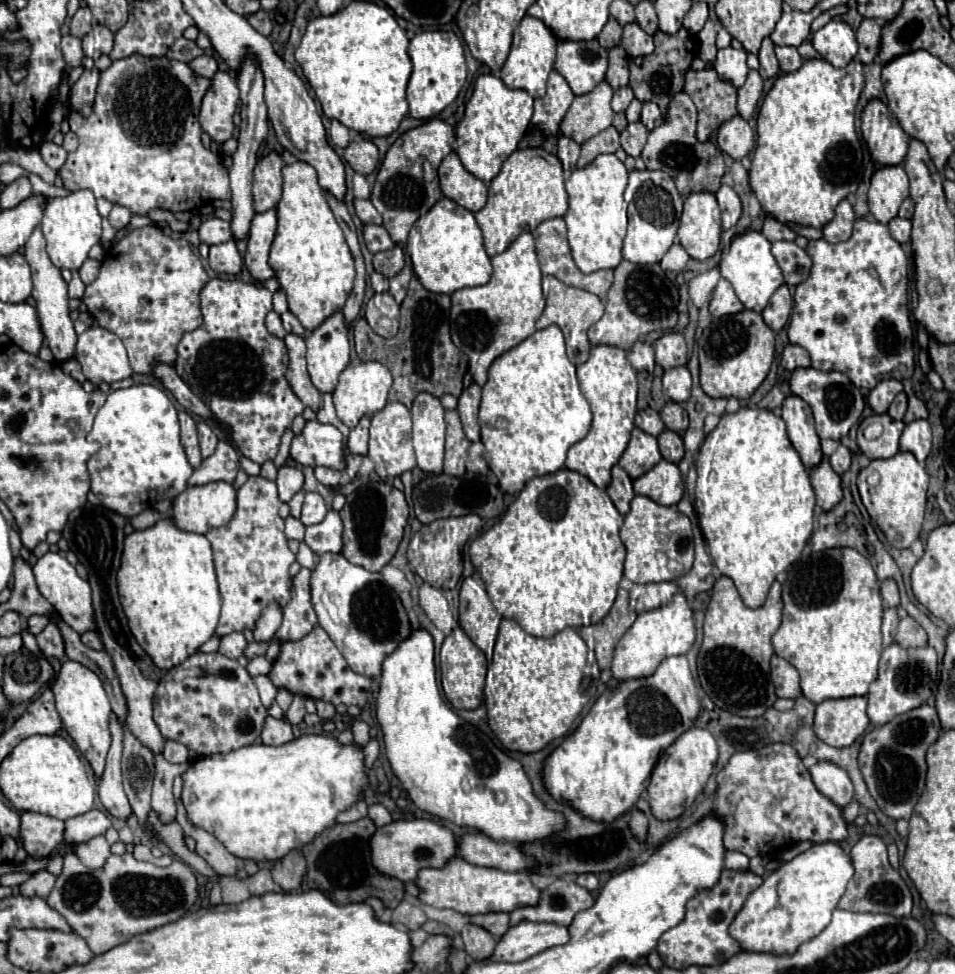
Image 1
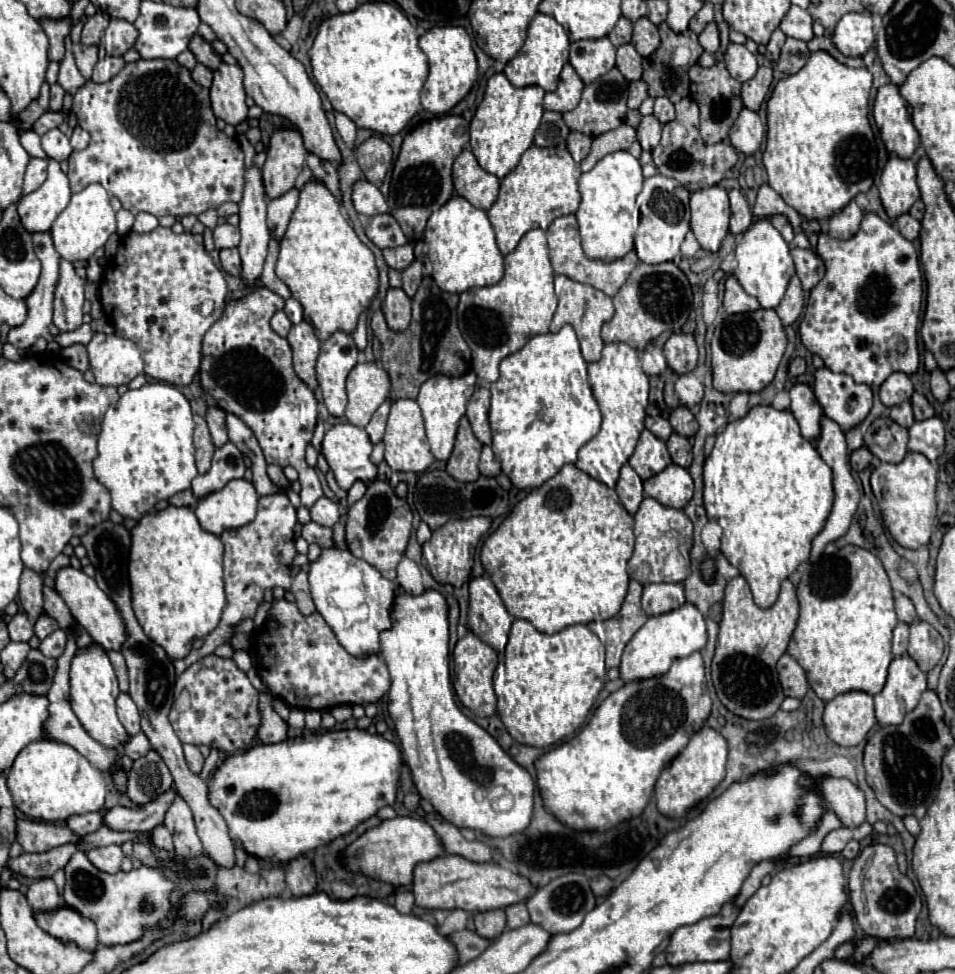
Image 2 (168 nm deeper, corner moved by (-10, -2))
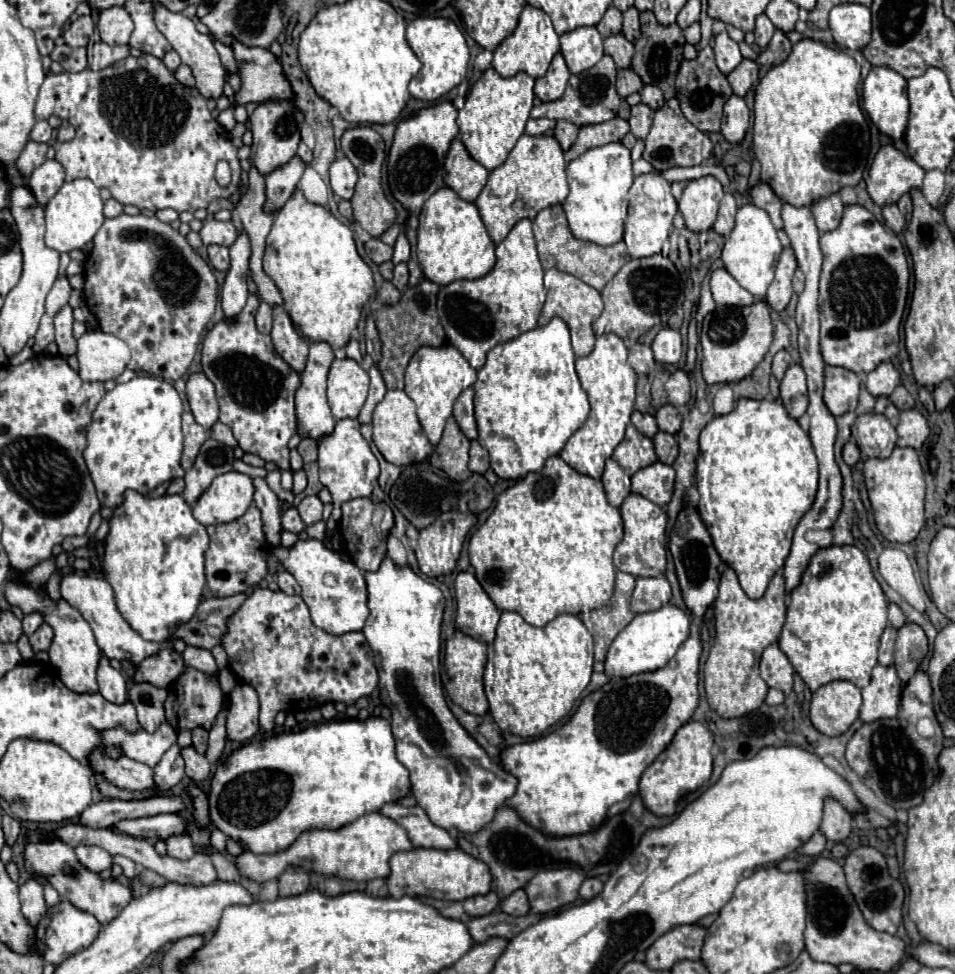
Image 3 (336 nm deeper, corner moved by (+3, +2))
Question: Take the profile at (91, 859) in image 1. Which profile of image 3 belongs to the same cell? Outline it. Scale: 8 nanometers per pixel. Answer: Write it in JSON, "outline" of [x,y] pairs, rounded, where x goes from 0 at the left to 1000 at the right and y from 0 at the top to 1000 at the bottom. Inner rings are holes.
{"outline":[[[81,869],[79,877],[81,877],[83,885],[95,895],[108,895],[108,893],[116,891],[116,887],[118,887],[116,877],[104,869]]]}

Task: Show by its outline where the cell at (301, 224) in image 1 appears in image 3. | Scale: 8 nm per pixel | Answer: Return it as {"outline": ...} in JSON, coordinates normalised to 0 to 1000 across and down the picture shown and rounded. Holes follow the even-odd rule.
{"outline":[[[311,195],[303,207],[290,218],[286,234],[280,242],[280,259],[275,265],[275,277],[284,283],[296,304],[296,316],[303,320],[307,333],[324,351],[342,351],[349,359],[361,357],[368,349],[368,341],[374,337],[378,318],[391,300],[388,275],[378,267],[372,255],[370,238],[355,228],[342,214],[321,207]]]}

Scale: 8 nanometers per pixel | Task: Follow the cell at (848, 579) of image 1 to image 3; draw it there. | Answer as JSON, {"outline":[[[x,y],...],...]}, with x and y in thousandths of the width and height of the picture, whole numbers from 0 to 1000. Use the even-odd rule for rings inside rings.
{"outline":[[[868,561],[855,565],[849,573],[839,600],[830,606],[824,618],[824,637],[816,653],[816,663],[824,671],[832,690],[849,708],[872,698],[893,700],[897,706],[910,702],[914,684],[918,682],[918,665],[923,649],[929,643],[929,616],[916,595],[908,571],[897,561]]]}

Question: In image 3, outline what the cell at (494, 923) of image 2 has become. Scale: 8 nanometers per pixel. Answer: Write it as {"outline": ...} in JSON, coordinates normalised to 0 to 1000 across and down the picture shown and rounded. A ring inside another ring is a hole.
{"outline":[[[518,914],[506,918],[506,920],[493,920],[489,924],[485,924],[485,930],[487,930],[487,936],[491,940],[508,940],[508,938],[514,938],[523,928],[523,922],[518,918]]]}

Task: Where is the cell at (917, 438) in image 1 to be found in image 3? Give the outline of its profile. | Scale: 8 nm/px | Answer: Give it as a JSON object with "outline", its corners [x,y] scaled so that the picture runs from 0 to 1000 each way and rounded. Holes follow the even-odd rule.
{"outline":[[[946,421],[939,435],[939,446],[941,446],[939,458],[954,458],[960,462],[973,448],[971,431],[960,421]]]}

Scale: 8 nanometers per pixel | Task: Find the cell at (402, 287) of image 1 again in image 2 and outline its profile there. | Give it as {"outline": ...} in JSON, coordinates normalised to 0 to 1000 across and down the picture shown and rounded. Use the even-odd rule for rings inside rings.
{"outline":[[[436,267],[436,269],[431,269],[431,271],[421,279],[421,298],[431,306],[431,304],[436,302],[438,294],[440,294],[442,285],[444,285],[444,273],[442,273],[440,267]]]}

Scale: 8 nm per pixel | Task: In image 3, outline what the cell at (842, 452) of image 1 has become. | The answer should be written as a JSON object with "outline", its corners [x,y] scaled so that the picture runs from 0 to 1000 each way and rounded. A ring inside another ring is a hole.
{"outline":[[[887,454],[887,456],[883,458],[883,472],[885,472],[889,478],[895,478],[895,476],[899,474],[899,470],[902,470],[902,464],[899,464],[897,456],[895,456],[895,454]]]}

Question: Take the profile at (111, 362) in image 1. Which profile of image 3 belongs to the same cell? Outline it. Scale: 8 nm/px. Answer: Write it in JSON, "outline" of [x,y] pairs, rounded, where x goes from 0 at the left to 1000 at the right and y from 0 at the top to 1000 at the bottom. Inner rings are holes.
{"outline":[[[97,339],[81,349],[81,368],[83,386],[89,392],[110,392],[133,378],[135,355],[118,343]]]}

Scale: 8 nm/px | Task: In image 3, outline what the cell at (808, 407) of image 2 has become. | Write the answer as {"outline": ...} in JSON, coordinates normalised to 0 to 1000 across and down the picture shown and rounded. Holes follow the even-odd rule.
{"outline":[[[839,374],[826,376],[818,390],[818,411],[830,429],[839,429],[847,417],[845,390]]]}

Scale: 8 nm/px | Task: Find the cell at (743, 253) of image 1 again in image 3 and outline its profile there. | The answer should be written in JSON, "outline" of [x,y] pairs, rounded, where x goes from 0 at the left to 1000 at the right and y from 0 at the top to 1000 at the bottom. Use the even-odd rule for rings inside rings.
{"outline":[[[778,209],[772,216],[772,224],[770,224],[770,234],[763,240],[763,244],[759,246],[759,255],[757,255],[757,271],[761,275],[761,279],[780,296],[784,298],[788,304],[799,306],[805,292],[809,290],[809,281],[812,281],[812,271],[814,271],[814,263],[818,261],[820,253],[814,244],[814,236],[807,230],[805,220],[799,214],[793,214],[791,209]]]}

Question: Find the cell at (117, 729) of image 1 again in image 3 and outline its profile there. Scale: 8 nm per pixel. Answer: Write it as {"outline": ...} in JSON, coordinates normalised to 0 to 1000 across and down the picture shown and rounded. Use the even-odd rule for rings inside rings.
{"outline":[[[106,671],[104,684],[102,684],[102,702],[104,702],[104,710],[114,721],[129,723],[133,719],[133,698],[127,690],[116,686],[114,676],[110,671]]]}

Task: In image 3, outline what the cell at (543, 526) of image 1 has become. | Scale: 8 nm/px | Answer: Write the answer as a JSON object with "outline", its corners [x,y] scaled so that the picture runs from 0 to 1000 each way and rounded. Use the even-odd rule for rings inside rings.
{"outline":[[[577,468],[566,485],[556,485],[523,507],[518,524],[491,554],[491,573],[502,600],[518,622],[546,630],[556,643],[571,643],[585,630],[606,630],[638,618],[644,602],[642,565],[652,554],[648,522],[636,515],[629,493],[606,487],[587,468]]]}

